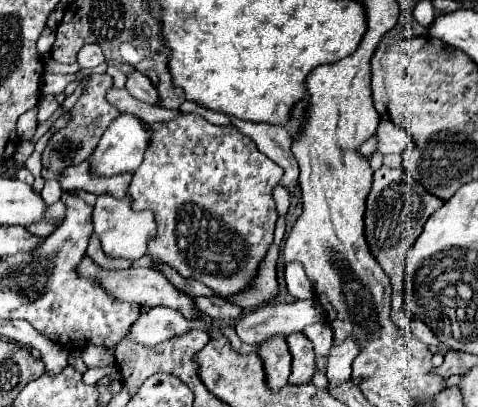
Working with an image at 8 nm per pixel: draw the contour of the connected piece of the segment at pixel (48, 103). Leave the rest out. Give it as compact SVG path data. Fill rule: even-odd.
M44 95L38 103L38 125L46 123L56 109L58 109L58 103L56 103L54 95Z

